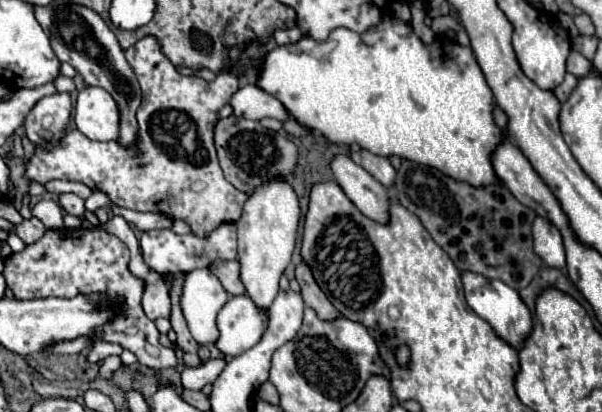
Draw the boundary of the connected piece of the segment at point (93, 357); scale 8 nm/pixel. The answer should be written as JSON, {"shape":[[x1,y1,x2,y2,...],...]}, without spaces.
{"shape":[[98,341,94,343,92,351,88,353,88,359,90,361,98,361,98,359,106,359,108,355,120,355,124,349,118,345,118,343,104,343,104,341]]}

